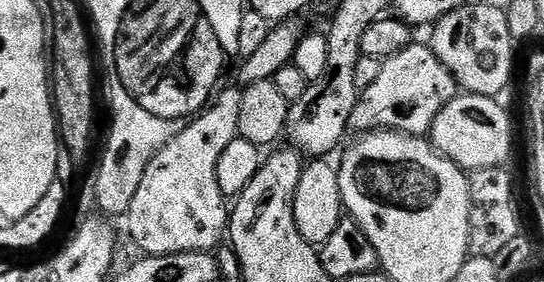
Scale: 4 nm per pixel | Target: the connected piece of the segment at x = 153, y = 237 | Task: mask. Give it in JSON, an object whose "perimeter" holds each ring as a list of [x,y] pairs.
{"perimeter":[[[224,89],[150,160],[144,171],[144,179],[140,179],[140,187],[136,187],[136,195],[132,195],[132,203],[124,214],[124,220],[131,239],[143,249],[141,252],[145,256],[210,253],[221,241],[223,244],[227,236],[228,201],[222,196],[220,183],[216,183],[216,167],[228,143],[239,136],[242,89]]]}

